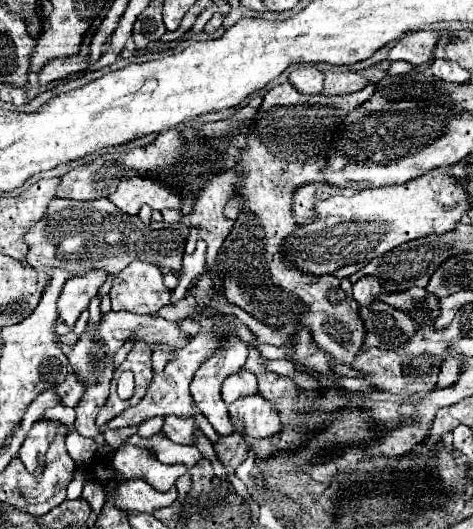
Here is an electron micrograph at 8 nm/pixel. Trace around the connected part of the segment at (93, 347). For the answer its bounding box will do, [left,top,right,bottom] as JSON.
[67,312,192,448]

